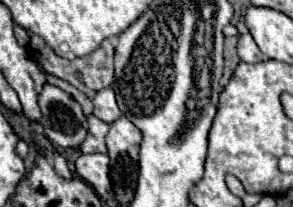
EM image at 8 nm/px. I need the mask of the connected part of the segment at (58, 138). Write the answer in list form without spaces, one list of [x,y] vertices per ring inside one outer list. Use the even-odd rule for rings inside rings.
[[[45,84],[45,90],[39,94],[39,106],[43,112],[43,128],[49,140],[61,148],[79,148],[87,136],[87,118],[81,112],[81,106],[61,88],[51,84]]]

